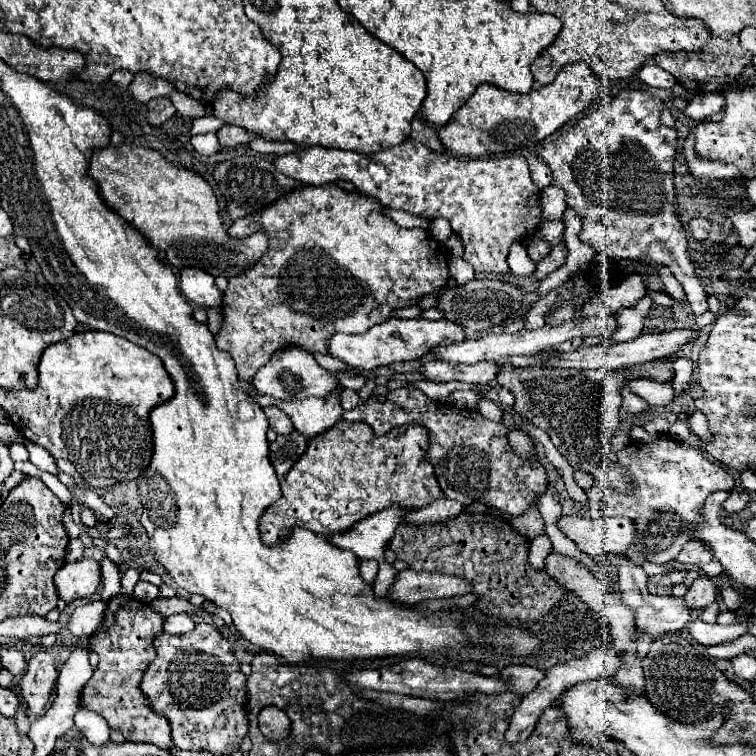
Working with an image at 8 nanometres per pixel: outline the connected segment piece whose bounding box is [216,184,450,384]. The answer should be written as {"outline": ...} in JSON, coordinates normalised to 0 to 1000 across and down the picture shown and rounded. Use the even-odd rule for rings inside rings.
{"outline":[[[444,243],[402,246],[402,251],[381,257],[381,262],[304,299],[304,315],[325,315],[341,304],[354,312],[352,336],[315,362],[323,370],[310,365],[302,370],[302,384],[296,384],[296,426],[286,444],[286,458],[310,474],[320,505],[333,508],[336,495],[354,479],[362,463],[394,458],[407,466],[434,468],[434,450],[444,439],[481,439],[519,421],[526,407],[550,405],[556,394],[593,378],[593,328],[558,302],[526,299],[505,278],[497,263],[455,254]]]}

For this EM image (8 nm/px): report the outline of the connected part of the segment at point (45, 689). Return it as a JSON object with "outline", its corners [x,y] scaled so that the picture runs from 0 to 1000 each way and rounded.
{"outline":[[[61,860],[45,862],[42,873],[37,876],[34,889],[29,892],[29,897],[24,902],[29,923],[34,926],[34,931],[45,947],[58,944],[58,937],[61,937],[66,915],[74,905],[74,897],[77,897],[77,889],[71,884],[66,865]]]}

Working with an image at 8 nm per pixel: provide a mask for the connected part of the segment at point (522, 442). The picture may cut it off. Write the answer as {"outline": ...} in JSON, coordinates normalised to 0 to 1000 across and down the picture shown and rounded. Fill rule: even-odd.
{"outline":[[[677,569],[677,571],[672,574],[672,582],[675,582],[675,590],[680,593],[683,601],[696,601],[696,603],[698,603],[701,598],[709,601],[706,585],[704,585],[704,579],[701,579],[696,571],[690,571],[690,569]]]}

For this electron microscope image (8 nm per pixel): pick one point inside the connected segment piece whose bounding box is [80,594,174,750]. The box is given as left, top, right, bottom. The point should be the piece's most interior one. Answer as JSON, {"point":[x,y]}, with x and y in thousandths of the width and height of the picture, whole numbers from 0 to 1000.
{"point":[163,851]}

